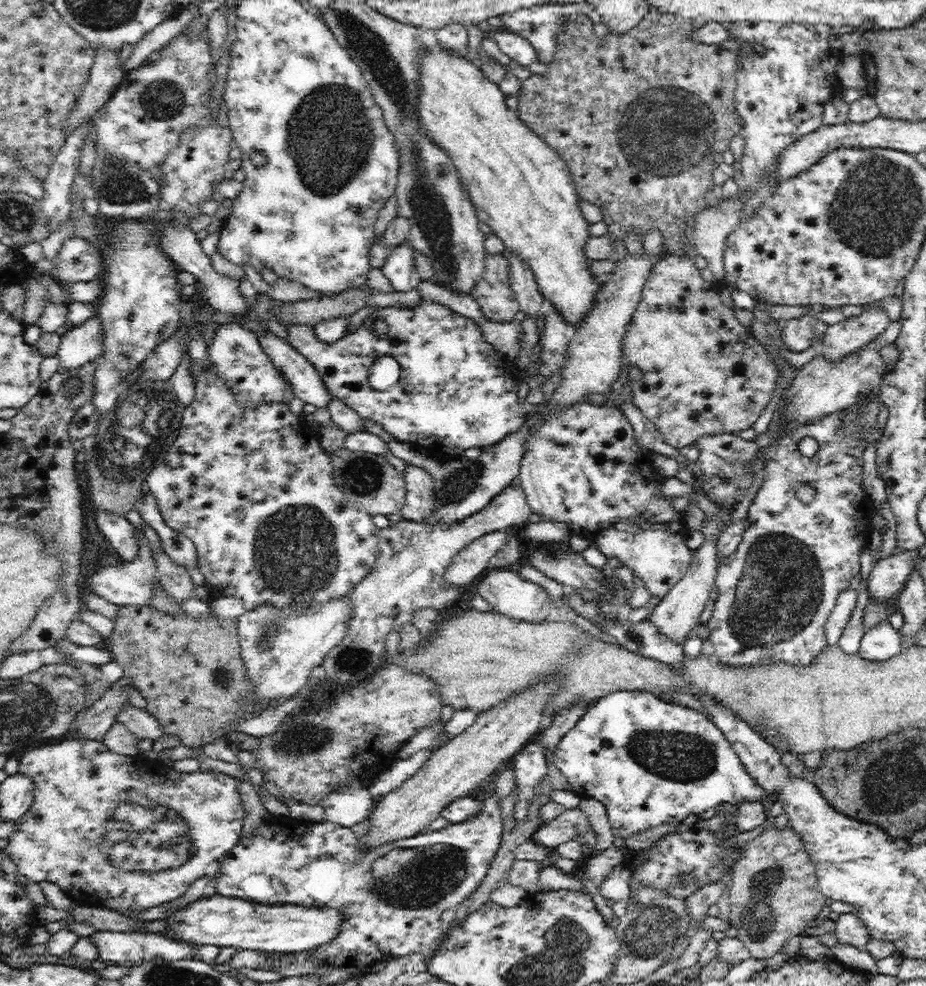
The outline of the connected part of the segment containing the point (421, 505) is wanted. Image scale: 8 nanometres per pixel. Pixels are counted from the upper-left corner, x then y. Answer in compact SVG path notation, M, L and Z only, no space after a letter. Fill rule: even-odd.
M406 463L403 475L409 485L409 496L400 513L406 520L418 520L419 517L426 516L434 505L430 500L432 475L425 468L410 463Z

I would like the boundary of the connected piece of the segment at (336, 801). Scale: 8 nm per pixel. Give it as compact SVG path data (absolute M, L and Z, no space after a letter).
M368 791L334 792L324 804L325 819L346 825L348 828L371 818L376 800Z

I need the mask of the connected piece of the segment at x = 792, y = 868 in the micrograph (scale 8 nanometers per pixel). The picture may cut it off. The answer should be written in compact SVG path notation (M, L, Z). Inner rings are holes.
M766 824L762 833L742 845L740 858L731 868L732 886L728 888L729 920L737 928L737 938L746 946L754 960L768 960L780 953L784 942L798 936L802 926L815 918L824 908L825 896L819 891L814 863L804 841L789 826L784 830Z

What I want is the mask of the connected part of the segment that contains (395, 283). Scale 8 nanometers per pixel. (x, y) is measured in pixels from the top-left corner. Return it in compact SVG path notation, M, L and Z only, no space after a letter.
M409 243L402 244L381 266L386 278L390 281L390 285L392 285L392 290L396 292L410 292L417 289L423 282L414 264L412 250Z

